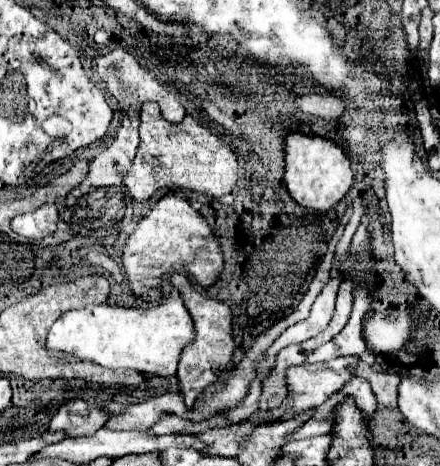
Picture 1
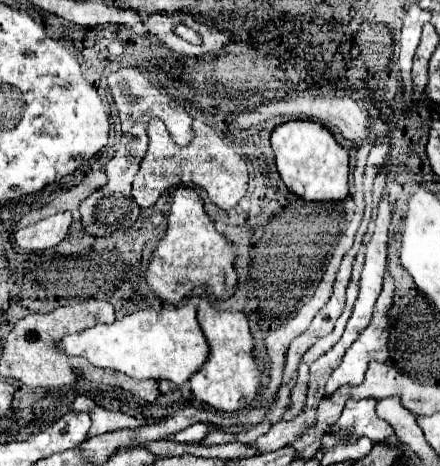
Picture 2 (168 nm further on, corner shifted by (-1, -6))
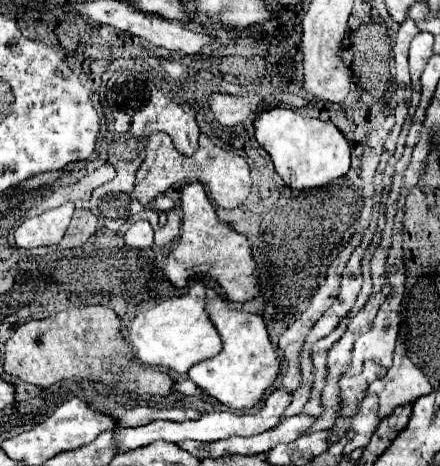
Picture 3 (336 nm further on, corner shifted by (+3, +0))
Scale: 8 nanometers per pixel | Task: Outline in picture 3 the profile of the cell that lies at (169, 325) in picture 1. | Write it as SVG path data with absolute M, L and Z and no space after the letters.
M202 281L194 283L186 295L166 299L154 309L148 309L128 323L128 343L136 355L146 365L172 369L176 373L188 373L188 369L200 361L206 361L222 351L222 339L208 319L206 313L206 285Z

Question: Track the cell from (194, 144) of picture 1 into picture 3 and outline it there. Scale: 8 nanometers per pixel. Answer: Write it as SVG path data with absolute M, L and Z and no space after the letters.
M154 133L148 141L146 159L144 159L144 163L142 163L142 167L138 169L138 175L136 175L134 197L142 205L148 205L158 195L162 195L166 189L170 189L172 185L192 183L192 181L204 183L210 189L210 195L216 201L216 205L222 207L222 209L234 209L234 207L242 205L246 201L248 193L250 193L250 187L252 187L250 167L248 167L246 159L216 147L206 135L200 135L198 151L192 157L186 157L186 155L182 155L174 149L172 139L166 133Z

